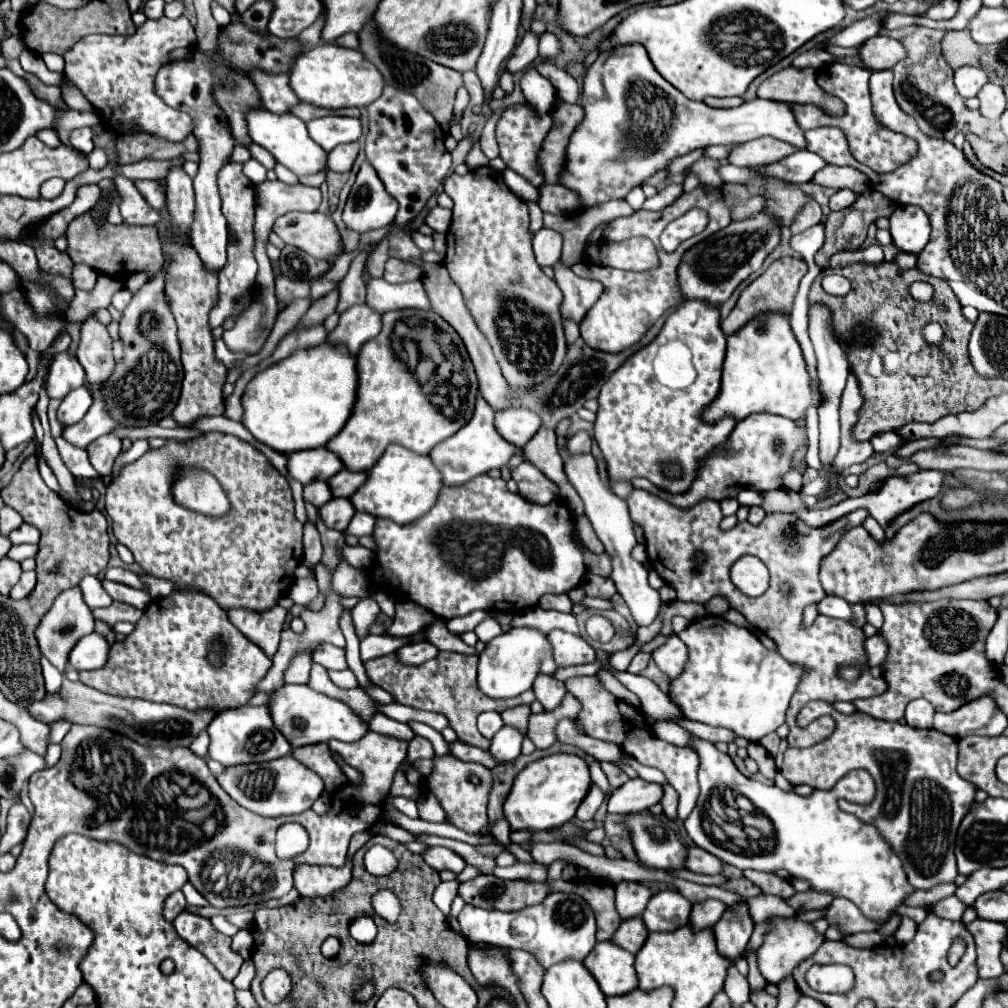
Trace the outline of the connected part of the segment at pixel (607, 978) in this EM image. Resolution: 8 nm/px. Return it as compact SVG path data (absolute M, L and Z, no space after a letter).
M605 941L593 947L583 965L595 977L605 995L625 995L637 987L633 961L635 955Z

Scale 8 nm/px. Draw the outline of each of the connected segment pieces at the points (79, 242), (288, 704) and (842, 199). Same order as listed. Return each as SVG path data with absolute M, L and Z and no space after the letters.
M91 211L75 217L69 223L67 241L69 241L67 253L73 259L73 263L87 265L93 271L103 273L107 277L113 277L117 281L123 281L139 271L143 271L147 275L147 279L153 279L165 263L155 227L111 225L107 221L101 221L101 219L97 223L97 219L93 219Z
M285 685L283 689L271 695L267 705L275 729L279 729L285 735L285 739L293 749L309 743L327 743L331 739L357 741L369 731L367 723L363 723L343 701L331 699L305 685Z
M841 189L841 191L837 191L837 193L831 197L829 207L831 207L831 211L841 211L841 209L853 205L855 197L857 197L857 195L855 195L851 189Z

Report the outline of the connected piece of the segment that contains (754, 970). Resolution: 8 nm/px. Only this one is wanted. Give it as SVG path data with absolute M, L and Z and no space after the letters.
M756 951L749 952L746 956L746 960L749 966L747 980L749 982L750 991L764 989L767 985L767 982L758 969Z

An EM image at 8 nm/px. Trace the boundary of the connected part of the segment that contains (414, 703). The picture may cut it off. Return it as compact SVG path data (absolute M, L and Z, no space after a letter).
M439 651L439 655L421 667L405 667L403 663L397 663L395 653L377 657L365 663L369 679L379 685L381 689L389 691L397 703L409 705L415 709L423 711L435 711L443 713L449 719L449 727L455 729L459 741L465 741L469 745L489 749L489 739L485 739L477 731L477 715L483 711L505 711L523 703L535 701L533 691L525 691L525 695L519 695L517 699L489 699L487 695L481 695L477 691L477 655L461 655L461 653L451 653L451 651Z

